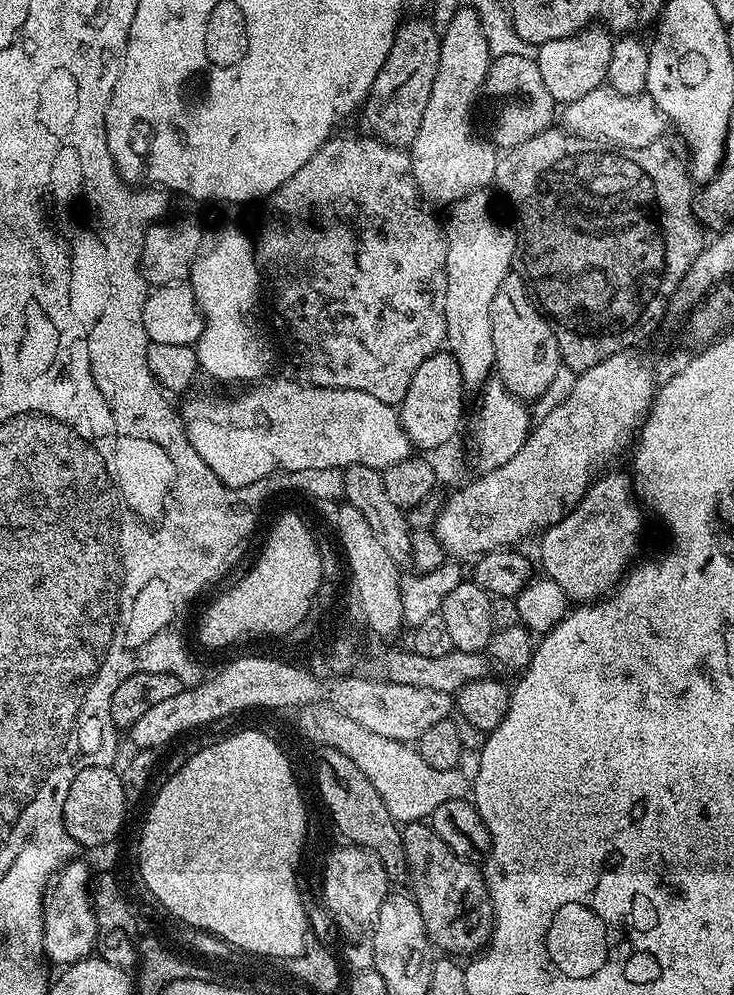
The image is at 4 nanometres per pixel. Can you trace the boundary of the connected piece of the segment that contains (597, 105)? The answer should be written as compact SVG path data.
M607 86L590 90L590 94L578 98L578 102L563 105L562 120L563 116L562 128L569 136L599 140L613 148L629 148L630 150L638 150L642 146L657 143L663 137L660 135L666 127L662 110L658 110L652 96L618 94L618 90Z

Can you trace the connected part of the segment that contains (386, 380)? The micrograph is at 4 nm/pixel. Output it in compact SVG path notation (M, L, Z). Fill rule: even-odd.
M336 134L336 135L333 135L333 136L332 136L332 137L331 137L331 138L330 138L330 139L329 139L329 140L328 140L328 141L327 141L327 143L326 143L326 144L323 144L323 145L322 145L322 146L321 146L321 148L319 148L319 149L318 149L318 151L317 151L317 152L315 152L315 154L313 154L313 155L312 155L312 157L311 157L311 158L310 158L310 162L306 162L306 166L302 166L302 170L297 170L297 171L296 171L296 172L295 172L295 173L294 173L294 174L290 174L290 178L286 178L286 182L282 182L282 186L278 186L278 190L274 190L274 191L273 191L273 192L272 192L272 195L271 195L271 196L269 196L269 197L267 197L267 200L266 200L266 205L267 205L267 204L268 204L268 209L266 209L266 210L265 210L265 212L264 212L264 216L265 216L265 220L264 220L264 221L262 221L262 222L261 222L261 224L260 224L260 233L258 233L258 234L257 234L257 233L255 233L255 236L254 236L254 243L255 243L255 245L256 245L256 259L257 259L257 261L258 261L258 263L259 263L259 265L260 265L260 267L261 267L261 269L262 269L262 272L263 272L263 275L264 275L264 276L265 276L265 277L266 277L266 284L267 284L267 287L268 287L268 284L269 284L269 286L270 286L270 287L272 287L272 304L273 304L273 306L274 306L274 307L276 307L276 320L277 320L277 322L278 322L278 323L280 323L280 332L281 332L281 334L282 334L282 335L284 335L284 348L285 348L285 350L286 350L286 351L288 351L288 356L289 356L289 358L290 358L290 359L292 359L292 364L293 364L293 366L294 366L294 367L296 367L296 372L297 372L297 374L296 374L296 373L295 373L295 375L296 375L296 376L297 376L297 377L299 377L299 379L300 379L300 380L301 380L301 381L303 381L303 383L305 383L305 384L310 384L310 385L312 385L312 387L313 387L313 388L341 388L341 389L342 389L342 390L362 390L362 391L363 391L363 392L365 392L365 393L366 393L366 394L370 394L370 395L372 395L372 397L374 397L374 398L378 398L378 402L386 402L386 403L387 403L387 404L390 404L390 405L393 405L393 406L399 406L399 404L400 404L400 403L402 403L402 401L403 401L403 400L404 400L404 399L405 399L405 398L406 398L406 390L410 390L410 382L411 382L411 381L412 381L412 379L413 379L413 378L414 378L414 374L415 374L415 373L416 373L416 371L417 371L417 370L418 370L418 366L422 366L422 362L426 362L426 358L430 358L430 357L431 357L431 356L433 356L433 354L435 354L435 353L436 353L436 352L438 352L438 351L441 351L441 349L443 349L443 348L444 348L444 347L445 347L445 344L446 344L446 341L445 341L445 339L444 339L444 335L445 335L445 334L446 334L446 286L447 286L447 285L448 285L448 279L447 279L447 278L446 278L446 250L447 250L447 249L448 249L448 242L447 242L447 239L446 239L446 232L445 232L445 229L444 229L444 228L443 228L443 227L442 227L442 224L441 224L441 221L440 221L440 224L439 224L439 222L438 222L438 221L436 221L436 220L435 220L435 218L434 218L434 217L432 217L432 216L431 216L431 214L430 214L430 213L428 213L428 212L427 212L427 210L428 210L428 211L429 211L429 209L428 209L428 208L427 208L427 207L425 207L425 205L424 205L424 204L423 204L423 203L422 203L422 197L421 197L421 194L420 194L420 192L419 192L419 190L418 190L418 189L417 189L417 188L416 188L416 179L414 179L414 178L413 178L413 177L412 177L412 158L411 158L411 155L409 155L409 153L408 153L408 152L407 152L407 151L405 151L405 149L404 149L404 148L403 148L403 147L400 147L400 146L397 146L397 145L395 145L395 144L388 144L388 143L387 143L387 142L386 142L386 141L384 141L384 140L377 140L377 139L376 139L376 137L375 137L375 136L373 136L373 135L371 135L371 134L365 134L365 136L340 136L340 135L341 135L341 134Z

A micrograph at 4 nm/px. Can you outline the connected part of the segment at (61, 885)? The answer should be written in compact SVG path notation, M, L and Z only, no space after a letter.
M77 858L63 864L52 873L44 889L44 956L52 959L59 966L67 966L93 955L96 947L96 909L92 906L92 890L88 868Z

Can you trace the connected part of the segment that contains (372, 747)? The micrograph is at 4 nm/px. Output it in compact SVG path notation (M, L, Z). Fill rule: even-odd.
M346 717L334 718L331 721L330 736L333 741L337 740L335 743L342 749L343 755L354 761L368 775L370 786L374 786L374 790L378 790L382 802L386 802L386 810L390 810L392 819L401 825L427 821L432 812L438 810L438 806L442 806L442 802L459 800L465 795L466 776L464 780L463 771L460 768L434 770L434 766L429 766L411 743L394 738L382 738L371 732L369 728L364 728L358 722Z

